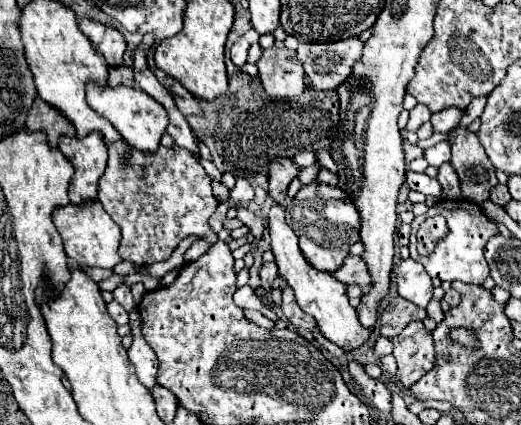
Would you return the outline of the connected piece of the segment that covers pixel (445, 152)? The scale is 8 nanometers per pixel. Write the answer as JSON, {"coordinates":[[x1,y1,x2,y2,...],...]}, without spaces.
{"coordinates":[[440,141,440,143,432,145,432,147,428,147,424,151,424,157,432,167,440,167,442,163,450,161,450,143,448,141]]}

